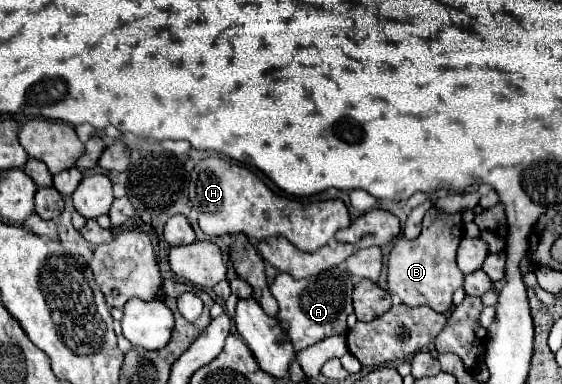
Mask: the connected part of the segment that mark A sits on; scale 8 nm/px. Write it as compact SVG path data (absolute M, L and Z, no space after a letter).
M334 267L300 281L292 279L288 273L278 273L270 291L280 305L278 321L288 325L288 337L296 351L306 349L330 335L342 335L348 329L346 317L352 313L352 279L344 267Z

